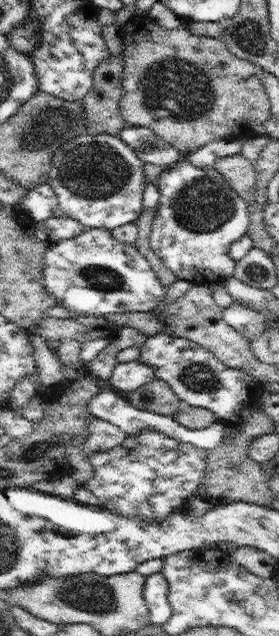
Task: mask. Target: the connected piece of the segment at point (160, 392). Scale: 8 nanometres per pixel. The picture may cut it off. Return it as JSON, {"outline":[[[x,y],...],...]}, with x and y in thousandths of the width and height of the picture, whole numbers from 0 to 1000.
{"outline":[[[563,593],[541,602],[441,621],[477,640],[577,653],[620,654],[656,638],[656,631],[620,618],[606,605]]]}

